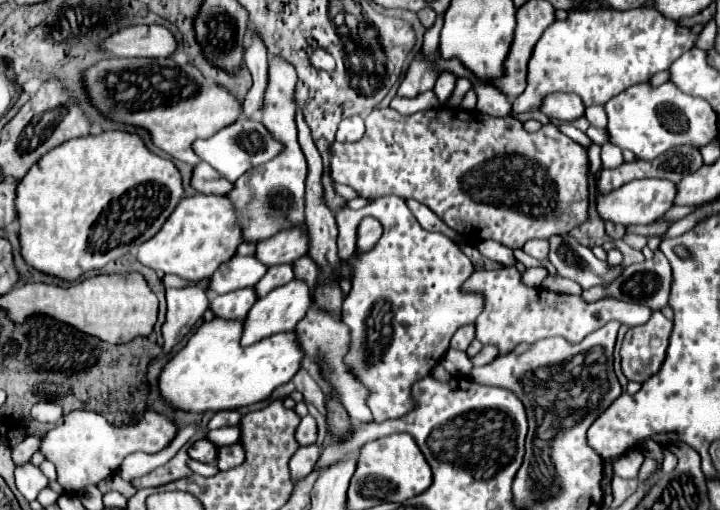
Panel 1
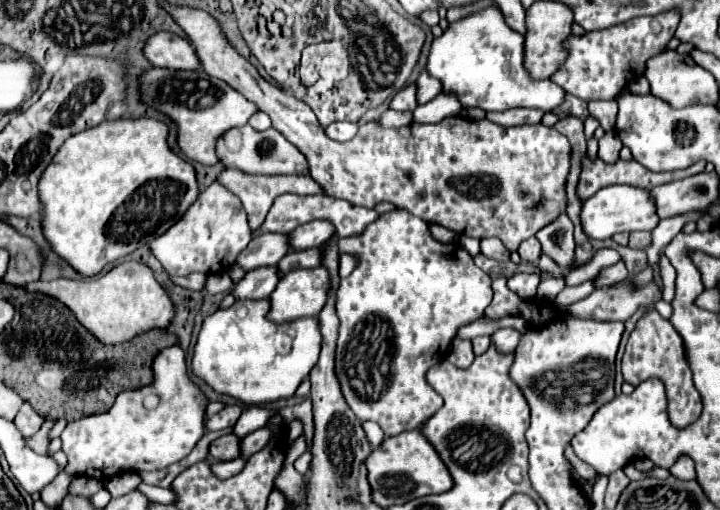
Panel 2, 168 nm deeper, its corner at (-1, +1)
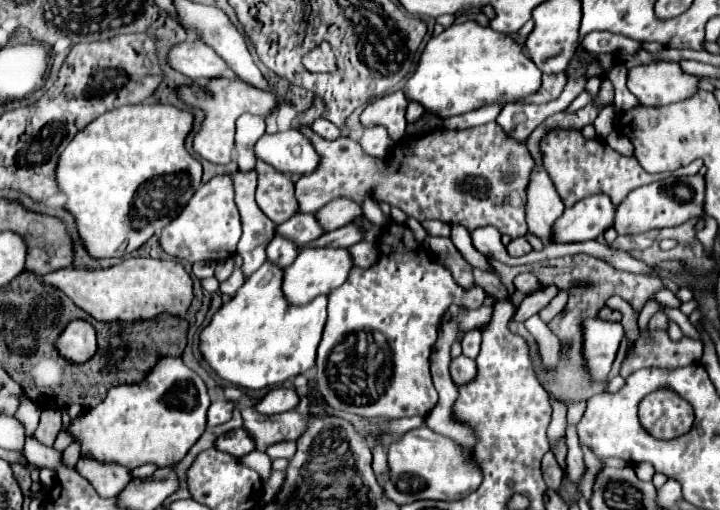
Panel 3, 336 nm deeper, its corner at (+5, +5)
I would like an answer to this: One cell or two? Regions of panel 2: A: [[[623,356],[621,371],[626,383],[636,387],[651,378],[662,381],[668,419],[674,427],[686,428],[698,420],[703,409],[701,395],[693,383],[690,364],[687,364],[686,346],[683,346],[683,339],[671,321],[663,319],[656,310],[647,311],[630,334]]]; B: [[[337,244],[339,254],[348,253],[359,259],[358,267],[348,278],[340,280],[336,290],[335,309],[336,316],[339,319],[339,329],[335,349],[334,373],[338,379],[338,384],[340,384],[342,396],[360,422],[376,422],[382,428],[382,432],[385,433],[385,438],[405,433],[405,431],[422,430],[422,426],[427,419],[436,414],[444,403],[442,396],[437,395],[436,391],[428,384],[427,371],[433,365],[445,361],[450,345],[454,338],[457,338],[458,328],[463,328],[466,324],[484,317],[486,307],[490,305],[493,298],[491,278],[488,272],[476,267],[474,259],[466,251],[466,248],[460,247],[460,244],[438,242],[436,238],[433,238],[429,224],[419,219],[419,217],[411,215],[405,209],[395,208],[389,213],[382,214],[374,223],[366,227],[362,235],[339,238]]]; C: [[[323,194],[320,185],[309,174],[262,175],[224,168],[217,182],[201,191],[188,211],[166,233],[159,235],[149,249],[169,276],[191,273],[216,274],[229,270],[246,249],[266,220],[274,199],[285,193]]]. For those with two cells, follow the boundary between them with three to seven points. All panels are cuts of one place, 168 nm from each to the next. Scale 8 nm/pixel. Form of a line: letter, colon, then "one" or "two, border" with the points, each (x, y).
A: one
B: one
C: two, border (217, 182), (231, 190), (241, 200), (248, 226), (255, 233)

